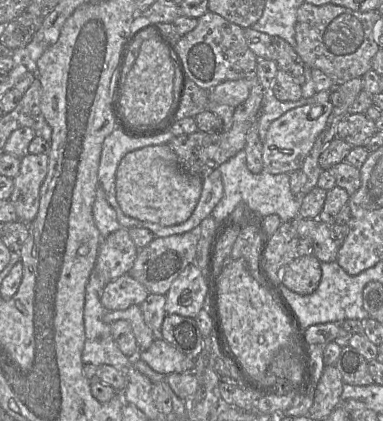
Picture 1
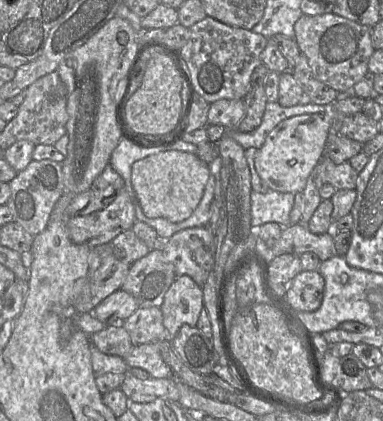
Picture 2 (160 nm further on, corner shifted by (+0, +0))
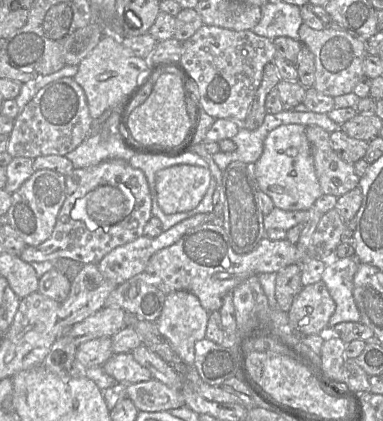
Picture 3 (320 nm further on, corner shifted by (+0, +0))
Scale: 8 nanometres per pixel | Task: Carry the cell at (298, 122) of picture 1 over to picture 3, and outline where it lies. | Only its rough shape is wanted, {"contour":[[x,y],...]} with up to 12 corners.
{"contour":[[306,126],[268,133],[254,174],[284,211],[323,194]]}

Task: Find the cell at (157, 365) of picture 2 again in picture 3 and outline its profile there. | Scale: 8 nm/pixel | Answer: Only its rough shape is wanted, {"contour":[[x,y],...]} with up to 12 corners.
{"contour":[[131,352],[113,354],[101,367],[127,385],[152,379]]}

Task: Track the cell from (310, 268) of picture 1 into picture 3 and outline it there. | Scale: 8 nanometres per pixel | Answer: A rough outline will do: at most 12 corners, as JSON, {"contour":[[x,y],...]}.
{"contour":[[320,280],[288,312],[301,335],[330,335],[335,302]]}

